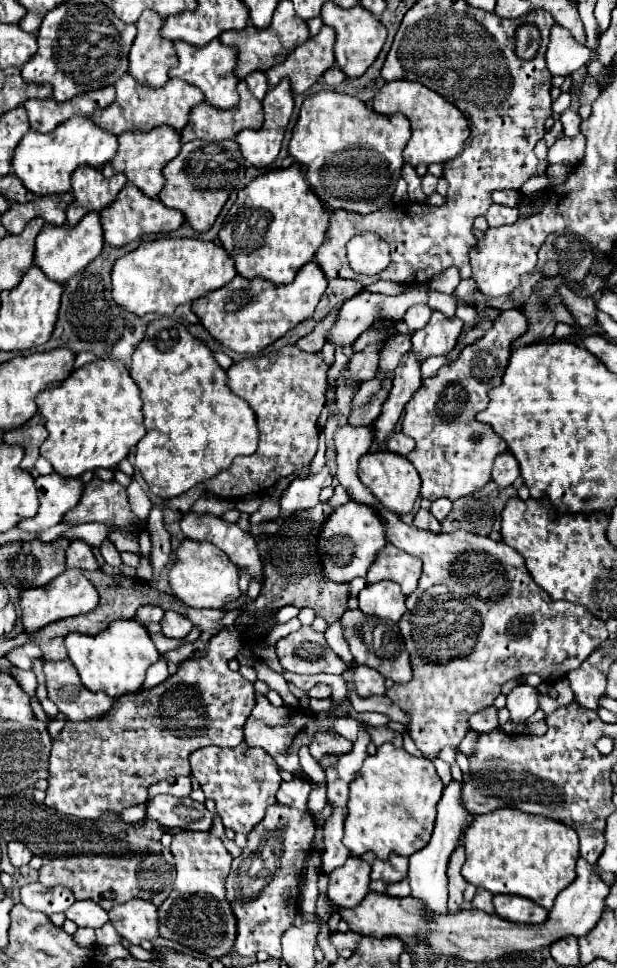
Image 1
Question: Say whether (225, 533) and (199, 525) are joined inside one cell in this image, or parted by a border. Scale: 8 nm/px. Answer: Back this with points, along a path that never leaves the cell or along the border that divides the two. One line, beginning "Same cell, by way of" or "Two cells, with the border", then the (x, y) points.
Same cell, by way of (217, 528)

